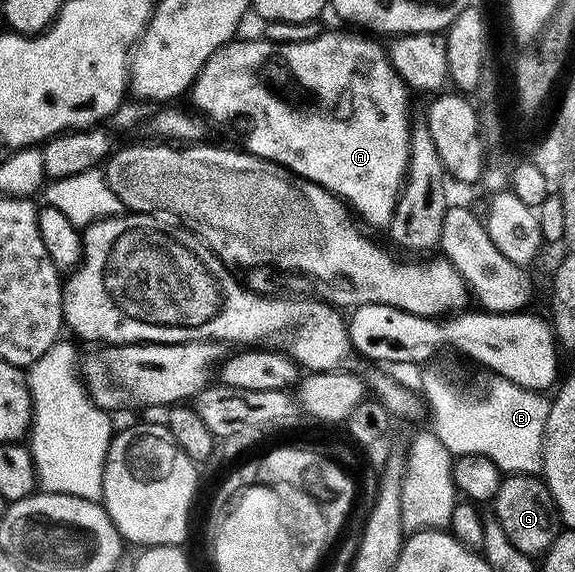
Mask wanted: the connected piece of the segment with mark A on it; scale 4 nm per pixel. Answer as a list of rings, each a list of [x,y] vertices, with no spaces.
[[[326,31],[315,39],[302,39],[299,43],[273,43],[270,39],[242,38],[226,43],[216,53],[212,53],[209,61],[202,66],[202,72],[196,77],[192,88],[192,96],[194,95],[195,105],[203,111],[201,114],[207,120],[210,118],[218,123],[230,123],[233,119],[239,119],[246,126],[244,147],[254,155],[255,160],[265,161],[267,164],[279,163],[280,166],[287,167],[292,174],[299,175],[299,180],[315,183],[317,186],[322,186],[324,190],[330,191],[336,198],[342,200],[362,223],[364,221],[370,227],[382,227],[393,215],[395,218],[399,210],[398,195],[401,194],[402,185],[406,181],[406,166],[410,160],[412,118],[410,119],[410,99],[406,96],[408,86],[391,63],[391,56],[386,51],[382,52],[380,44],[373,43],[370,40],[373,38],[365,34],[350,31]]]

